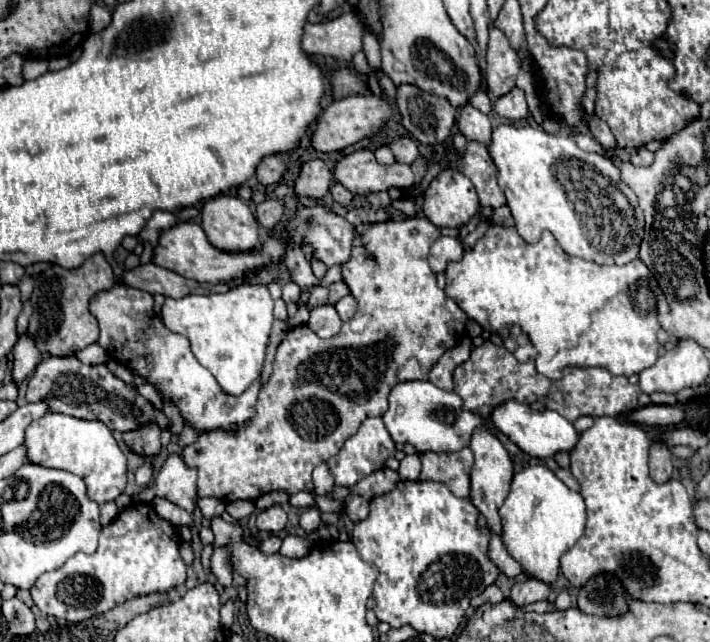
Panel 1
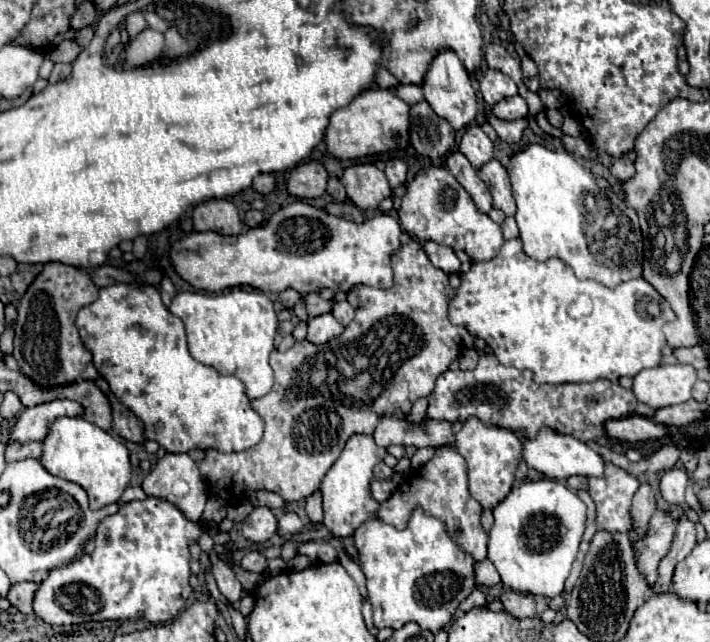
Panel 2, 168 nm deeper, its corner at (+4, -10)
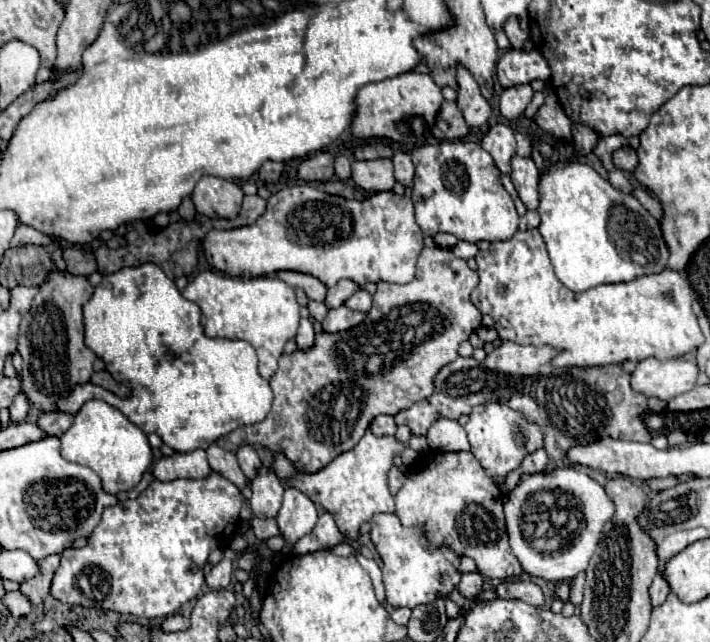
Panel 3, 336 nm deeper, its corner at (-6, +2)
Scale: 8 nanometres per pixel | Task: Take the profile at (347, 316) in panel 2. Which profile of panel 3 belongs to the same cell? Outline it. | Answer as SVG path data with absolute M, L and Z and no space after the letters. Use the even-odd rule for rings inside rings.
M357 290L357 292L345 302L345 306L351 308L351 310L369 312L369 308L371 308L371 294L365 292L365 290Z

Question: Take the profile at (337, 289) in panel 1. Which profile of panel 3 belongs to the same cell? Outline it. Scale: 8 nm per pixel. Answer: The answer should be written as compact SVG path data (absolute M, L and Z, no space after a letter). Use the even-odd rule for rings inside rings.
M279 272L277 278L287 282L291 288L305 290L305 294L315 302L323 302L327 296L327 286L321 280L317 280L315 276L299 274L299 272Z

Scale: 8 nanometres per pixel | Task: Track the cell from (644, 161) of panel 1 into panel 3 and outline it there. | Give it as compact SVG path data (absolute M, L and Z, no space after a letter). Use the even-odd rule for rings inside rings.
M621 148L619 152L613 154L613 164L625 172L633 172L639 164L639 158L637 158L637 152L631 150L631 148Z

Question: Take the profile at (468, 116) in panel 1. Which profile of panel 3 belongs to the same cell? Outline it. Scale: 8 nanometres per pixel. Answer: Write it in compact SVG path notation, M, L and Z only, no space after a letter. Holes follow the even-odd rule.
M505 124L491 126L481 140L481 148L493 156L495 166L501 170L501 174L509 174L509 160L515 154L513 130L509 126Z

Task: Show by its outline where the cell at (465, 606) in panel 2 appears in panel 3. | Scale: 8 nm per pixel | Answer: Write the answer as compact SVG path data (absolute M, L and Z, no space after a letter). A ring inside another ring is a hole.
M477 572L471 574L463 574L461 582L459 582L459 592L467 598L467 600L475 600L483 590L483 576Z

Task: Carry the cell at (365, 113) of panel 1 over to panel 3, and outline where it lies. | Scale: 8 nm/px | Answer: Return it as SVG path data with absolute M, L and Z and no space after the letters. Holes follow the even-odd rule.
M405 72L395 78L367 84L357 92L351 132L357 138L389 138L395 142L405 142L407 146L425 144L431 138L431 128L441 102L441 88L429 74Z

